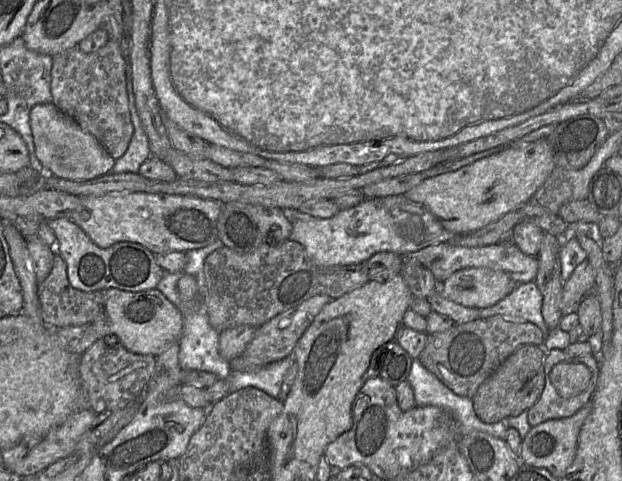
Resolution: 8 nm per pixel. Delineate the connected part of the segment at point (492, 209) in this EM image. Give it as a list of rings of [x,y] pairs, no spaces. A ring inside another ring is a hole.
[[[541,138],[534,142],[527,143],[525,145],[507,145],[507,146],[497,146],[503,147],[499,152],[483,157],[471,164],[465,165],[457,170],[445,172],[436,176],[429,177],[423,180],[421,183],[407,191],[404,195],[411,201],[421,203],[424,205],[441,223],[441,225],[447,230],[454,234],[466,234],[475,230],[478,230],[497,219],[501,218],[503,215],[507,214],[512,210],[516,210],[522,207],[525,203],[530,201],[539,187],[544,183],[547,177],[550,175],[555,167],[553,159],[553,150],[546,138]]]

